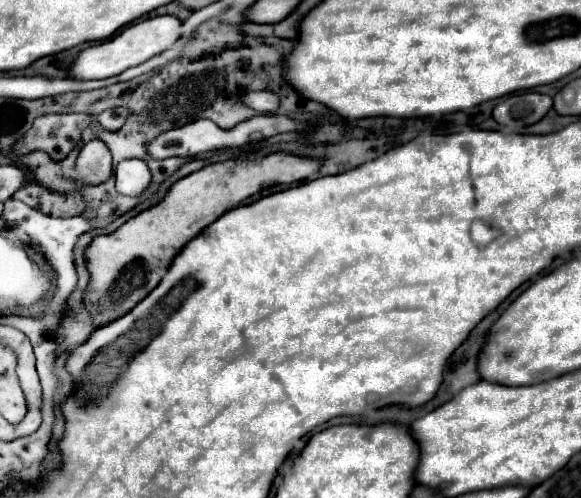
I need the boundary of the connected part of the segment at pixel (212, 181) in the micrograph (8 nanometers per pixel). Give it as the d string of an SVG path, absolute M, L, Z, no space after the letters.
M284 152L268 154L256 162L228 160L208 164L202 170L178 180L160 204L140 212L114 234L96 236L86 248L86 268L90 272L90 290L86 292L86 300L90 302L88 308L96 308L96 312L92 310L94 326L104 326L124 316L140 300L144 300L146 294L160 284L174 256L194 236L198 236L202 228L212 224L224 212L236 208L240 202L272 184L306 180L318 166L320 164L312 158L298 158Z

